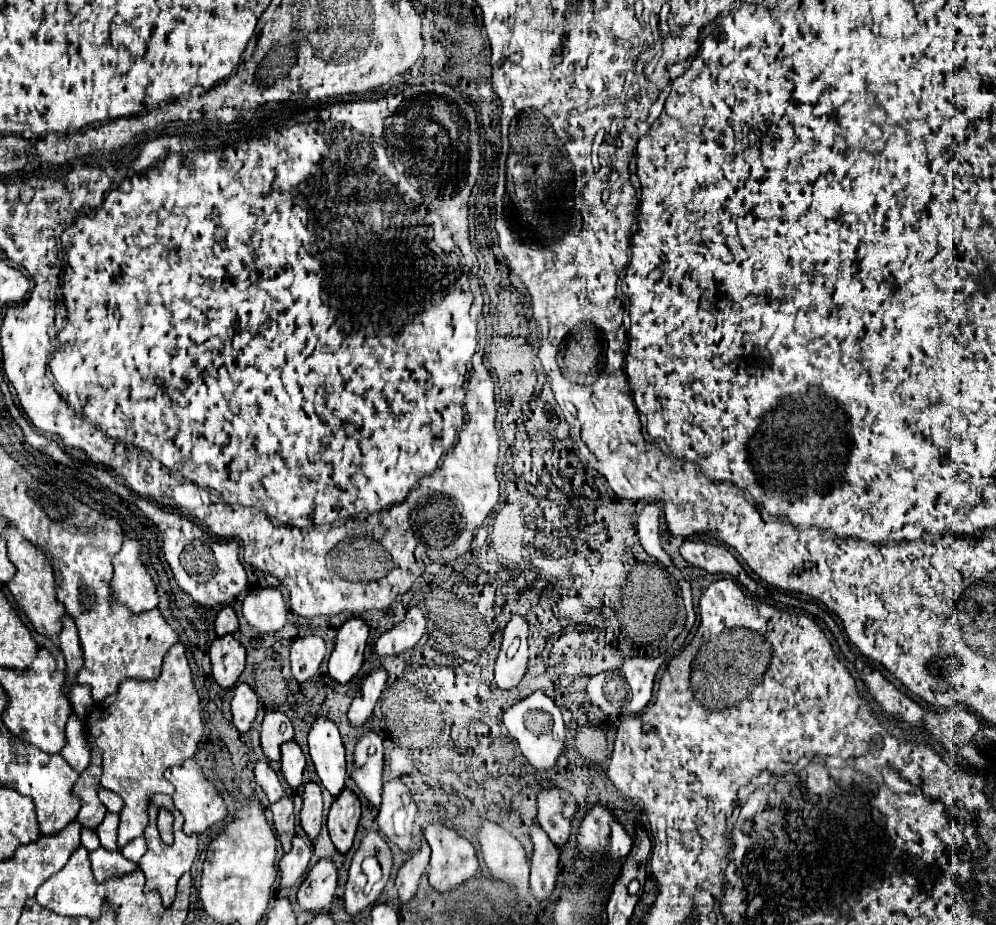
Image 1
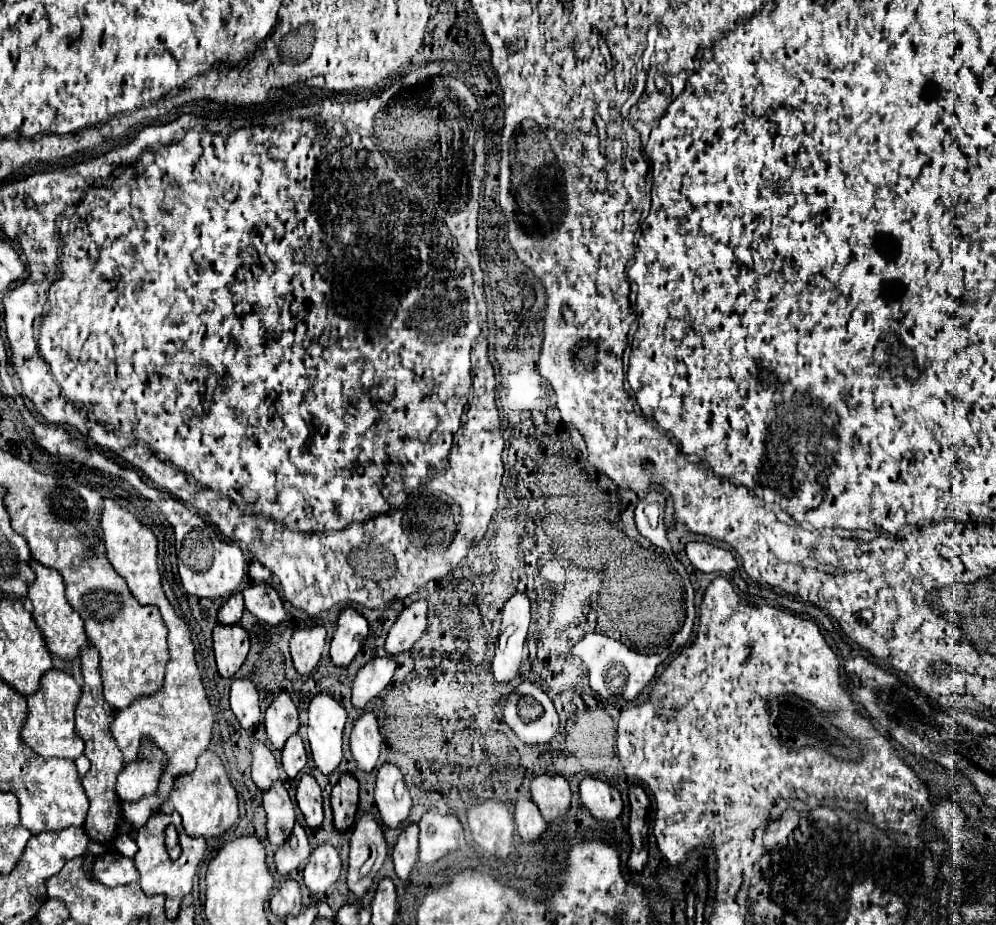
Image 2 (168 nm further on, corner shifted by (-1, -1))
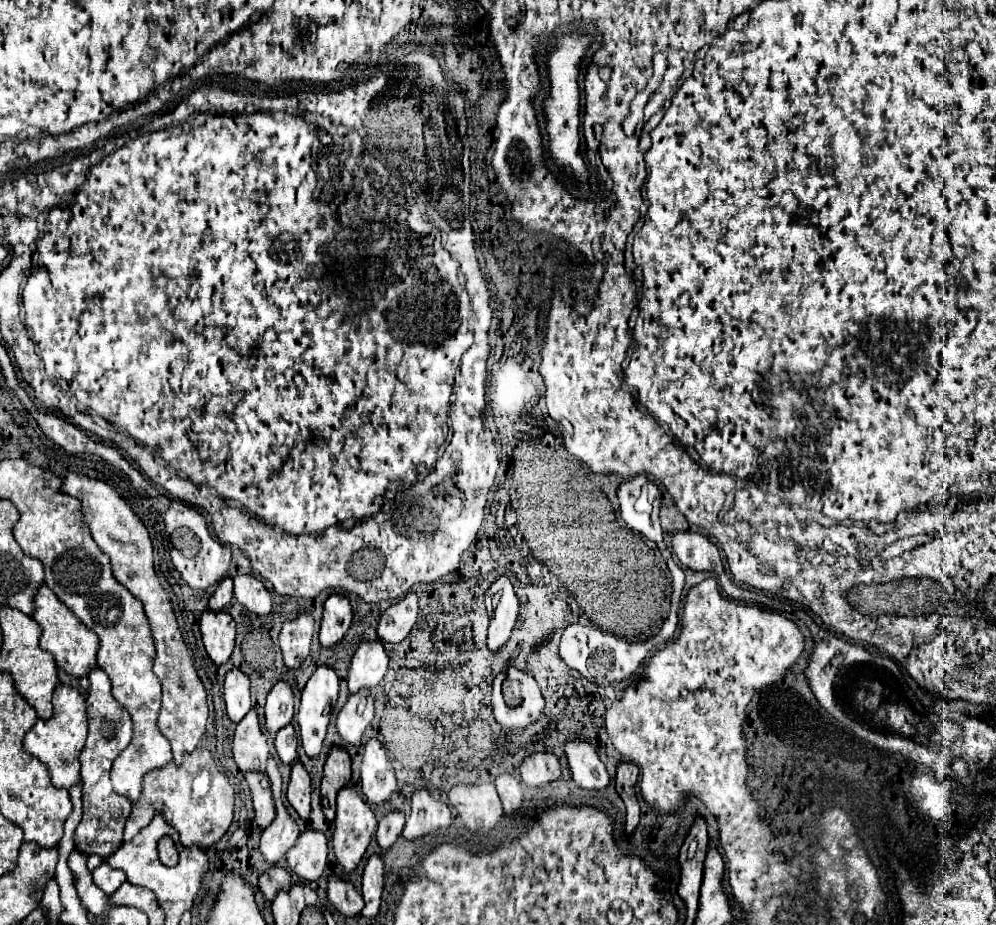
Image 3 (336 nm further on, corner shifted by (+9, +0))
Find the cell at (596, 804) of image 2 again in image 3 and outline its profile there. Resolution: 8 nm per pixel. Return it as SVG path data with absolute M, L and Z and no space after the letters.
M588 740L566 742L566 758L572 772L572 780L584 790L604 790L610 782L604 762L600 760L596 748Z

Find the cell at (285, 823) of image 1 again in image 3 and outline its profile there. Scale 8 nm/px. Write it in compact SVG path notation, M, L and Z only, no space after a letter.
M246 772L244 778L246 778L250 792L252 792L254 810L256 810L256 824L260 830L264 830L270 824L270 820L276 818L276 806L274 806L274 798L272 798L270 780L262 772Z

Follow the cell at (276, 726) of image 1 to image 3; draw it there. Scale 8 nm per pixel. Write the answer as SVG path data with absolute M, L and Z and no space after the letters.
M278 682L268 694L264 710L266 710L266 730L270 734L276 734L280 728L288 726L294 714L292 688L286 682Z

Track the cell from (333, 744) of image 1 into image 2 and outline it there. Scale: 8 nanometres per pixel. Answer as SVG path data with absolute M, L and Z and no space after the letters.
M322 691L312 697L308 707L308 741L316 767L330 775L342 761L342 729L346 709L332 693Z

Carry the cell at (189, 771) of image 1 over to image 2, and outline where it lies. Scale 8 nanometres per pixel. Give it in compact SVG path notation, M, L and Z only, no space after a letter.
M214 751L202 753L198 767L192 773L182 773L174 781L174 789L158 809L158 813L180 813L182 825L190 837L218 837L238 821L238 797L236 789Z

